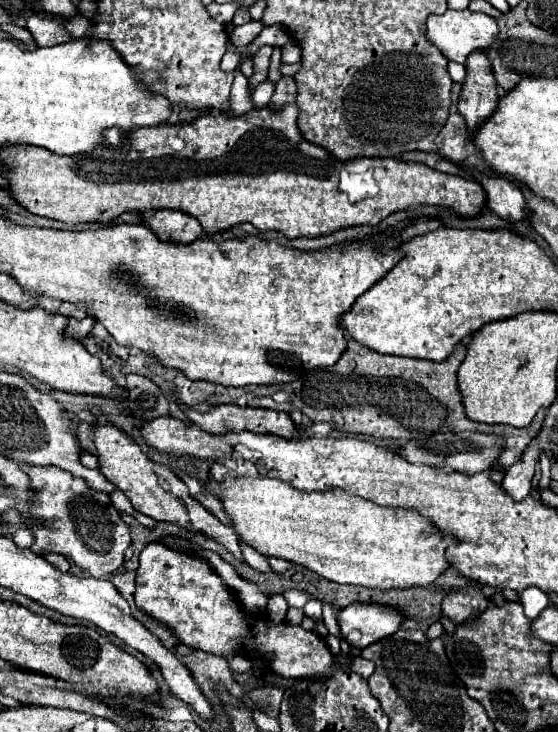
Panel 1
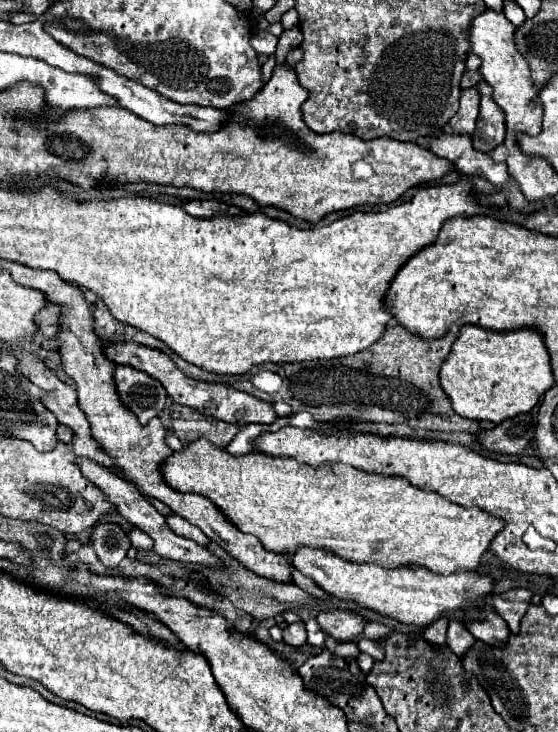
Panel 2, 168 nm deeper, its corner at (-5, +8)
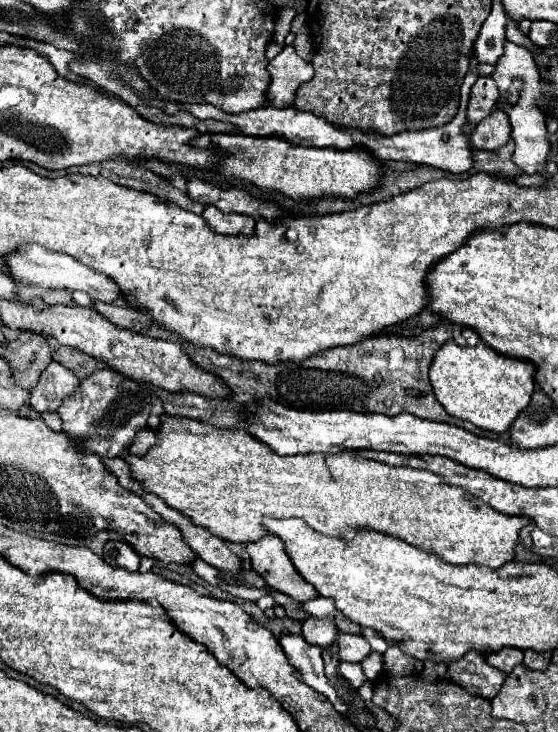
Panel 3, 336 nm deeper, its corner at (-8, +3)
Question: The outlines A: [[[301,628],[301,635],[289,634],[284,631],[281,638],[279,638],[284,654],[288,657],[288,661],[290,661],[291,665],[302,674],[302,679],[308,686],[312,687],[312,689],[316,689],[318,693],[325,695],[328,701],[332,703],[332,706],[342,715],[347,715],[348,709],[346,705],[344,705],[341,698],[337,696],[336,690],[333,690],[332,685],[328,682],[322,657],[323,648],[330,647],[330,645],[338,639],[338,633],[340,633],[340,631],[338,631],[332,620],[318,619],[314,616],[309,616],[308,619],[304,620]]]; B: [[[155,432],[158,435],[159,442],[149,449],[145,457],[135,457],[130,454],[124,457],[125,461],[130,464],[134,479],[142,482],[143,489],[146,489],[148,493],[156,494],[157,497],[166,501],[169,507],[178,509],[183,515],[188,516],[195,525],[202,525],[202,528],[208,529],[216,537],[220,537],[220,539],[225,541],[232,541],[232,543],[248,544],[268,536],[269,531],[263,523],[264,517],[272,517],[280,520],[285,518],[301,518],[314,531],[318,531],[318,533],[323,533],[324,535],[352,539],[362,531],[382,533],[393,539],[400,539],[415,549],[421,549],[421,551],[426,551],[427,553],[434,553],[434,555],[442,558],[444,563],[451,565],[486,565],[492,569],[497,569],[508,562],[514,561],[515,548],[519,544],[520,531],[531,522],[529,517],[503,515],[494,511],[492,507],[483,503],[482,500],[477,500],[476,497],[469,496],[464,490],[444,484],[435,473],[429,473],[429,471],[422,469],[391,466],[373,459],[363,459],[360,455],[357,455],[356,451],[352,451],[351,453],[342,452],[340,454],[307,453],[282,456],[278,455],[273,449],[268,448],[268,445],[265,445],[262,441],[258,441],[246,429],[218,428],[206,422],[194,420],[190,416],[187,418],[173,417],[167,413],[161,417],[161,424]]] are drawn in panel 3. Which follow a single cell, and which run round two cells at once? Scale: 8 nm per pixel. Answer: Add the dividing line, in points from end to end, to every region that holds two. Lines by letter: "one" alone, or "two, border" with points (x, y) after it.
A: two, border (300, 635), (310, 643), (322, 648)
B: one

